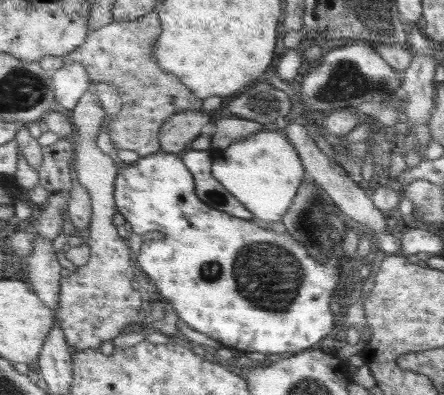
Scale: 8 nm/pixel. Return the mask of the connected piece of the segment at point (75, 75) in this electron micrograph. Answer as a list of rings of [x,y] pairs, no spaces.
[[[66,63],[54,74],[55,102],[72,110],[92,84],[90,74],[83,64]]]

